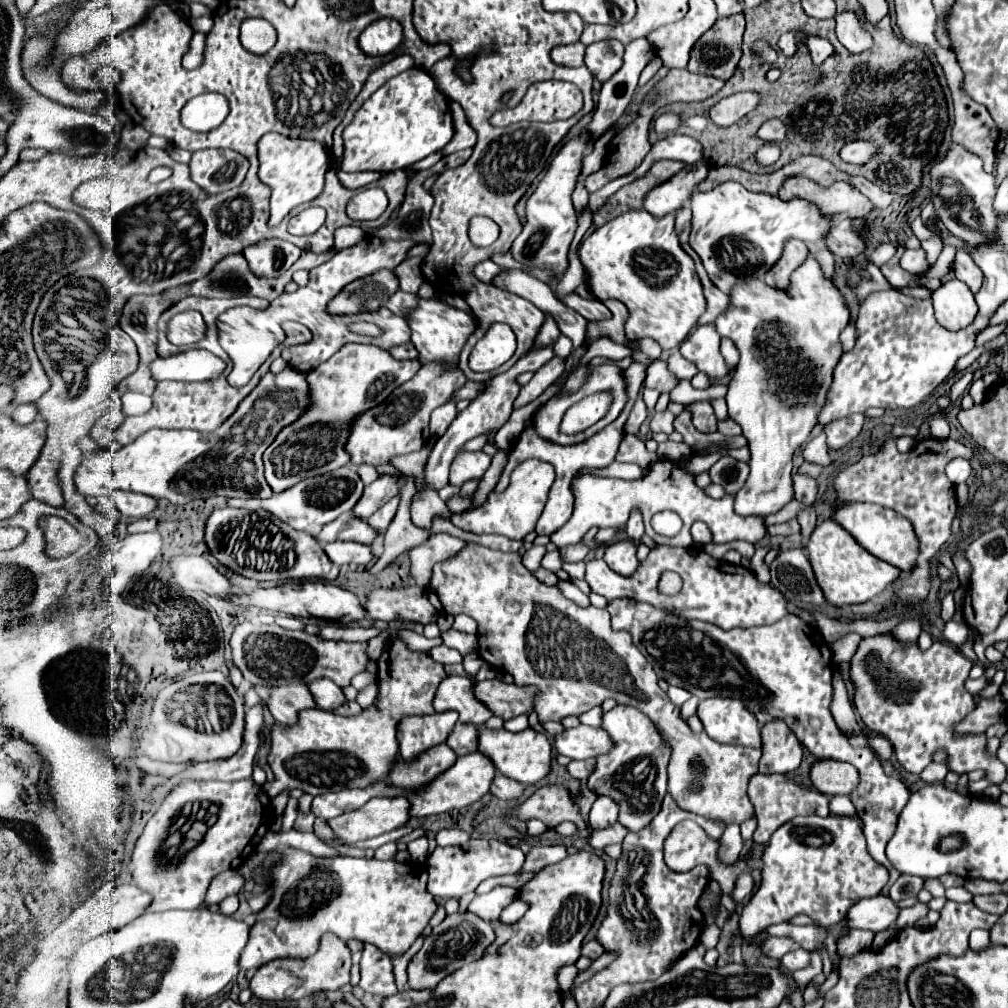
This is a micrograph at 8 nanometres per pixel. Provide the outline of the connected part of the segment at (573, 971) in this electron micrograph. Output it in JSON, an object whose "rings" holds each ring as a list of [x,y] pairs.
{"rings":[[[561,966],[557,970],[557,982],[559,982],[559,990],[565,994],[571,984],[573,984],[573,976],[577,976],[577,968],[575,966]]]}

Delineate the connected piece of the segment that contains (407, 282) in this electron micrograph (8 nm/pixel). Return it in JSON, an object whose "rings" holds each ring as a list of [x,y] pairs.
{"rings":[[[413,258],[413,260],[407,260],[405,264],[399,264],[395,274],[397,274],[399,282],[401,282],[401,290],[417,296],[417,290],[419,290],[421,282],[423,282],[421,258]]]}

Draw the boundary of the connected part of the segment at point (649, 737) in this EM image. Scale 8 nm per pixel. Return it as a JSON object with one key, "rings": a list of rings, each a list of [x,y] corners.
{"rings":[[[619,704],[603,716],[605,730],[613,736],[613,752],[597,758],[597,768],[589,778],[589,788],[599,796],[613,796],[621,804],[619,822],[637,832],[653,820],[661,810],[663,796],[667,792],[667,764],[671,758],[671,746],[661,738],[649,716],[633,706]]]}

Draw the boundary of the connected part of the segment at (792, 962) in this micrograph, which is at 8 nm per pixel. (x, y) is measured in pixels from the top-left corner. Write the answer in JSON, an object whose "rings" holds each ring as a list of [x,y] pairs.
{"rings":[[[797,950],[797,952],[791,952],[791,954],[785,954],[781,958],[781,964],[789,970],[789,972],[795,972],[799,968],[807,968],[811,962],[811,954],[807,950]]]}

